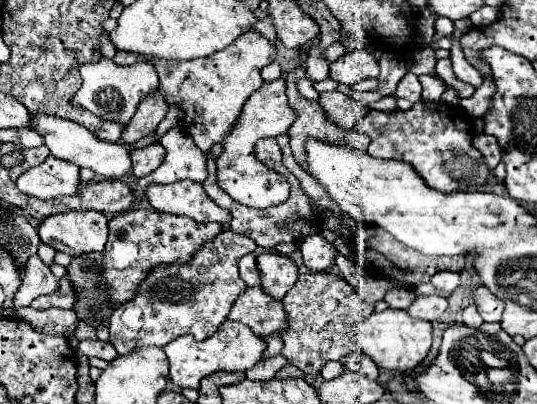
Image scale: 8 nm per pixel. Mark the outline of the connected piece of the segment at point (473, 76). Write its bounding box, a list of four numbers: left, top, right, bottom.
[450,41,484,89]

